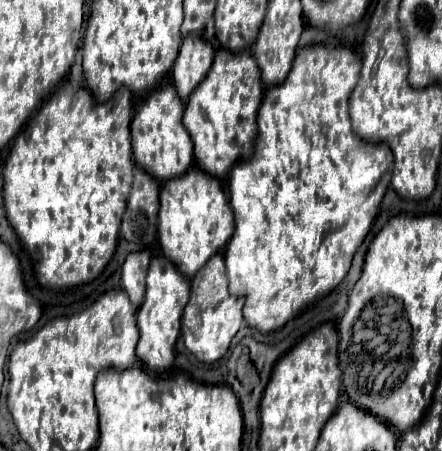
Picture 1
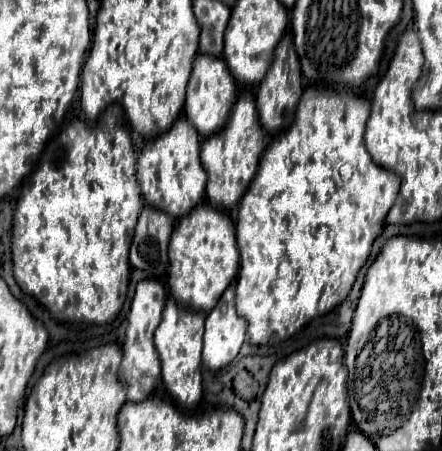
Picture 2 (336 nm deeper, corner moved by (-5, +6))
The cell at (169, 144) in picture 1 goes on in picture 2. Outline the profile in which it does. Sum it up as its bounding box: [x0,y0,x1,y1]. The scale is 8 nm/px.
[137,116,207,218]

